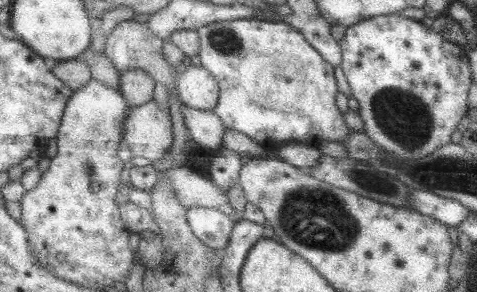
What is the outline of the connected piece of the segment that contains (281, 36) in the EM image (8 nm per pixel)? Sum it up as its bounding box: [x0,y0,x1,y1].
[198,17,353,152]

